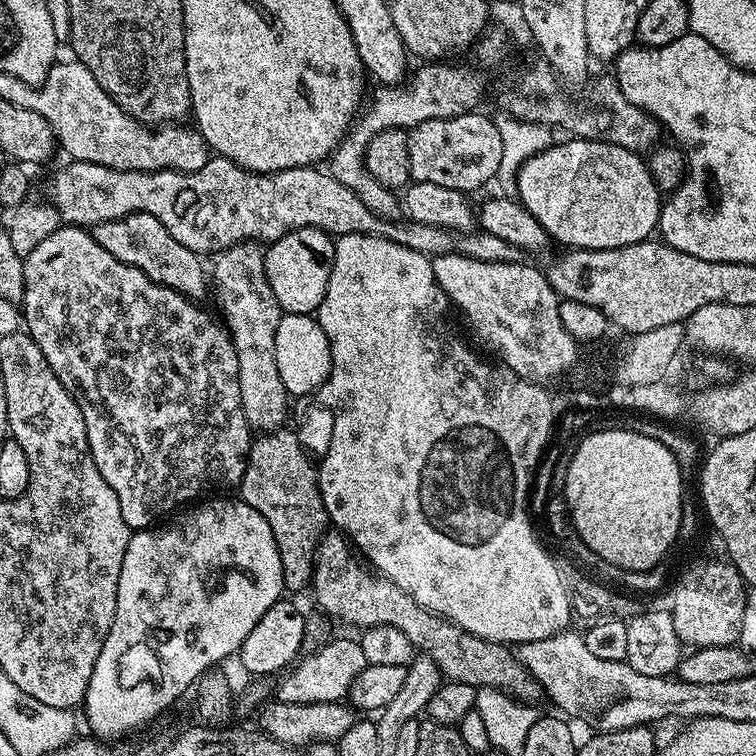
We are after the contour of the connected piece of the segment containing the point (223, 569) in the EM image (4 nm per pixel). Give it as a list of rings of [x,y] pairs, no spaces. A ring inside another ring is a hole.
[[[212,500],[209,504],[197,503],[197,508],[189,507],[181,520],[168,524],[165,528],[153,526],[133,531],[130,546],[126,546],[126,558],[122,558],[122,574],[118,574],[118,606],[114,606],[114,626],[110,626],[110,634],[106,634],[106,642],[102,646],[102,654],[98,654],[98,662],[94,662],[94,674],[90,674],[90,686],[86,686],[82,713],[88,719],[88,728],[93,737],[101,742],[120,740],[139,728],[144,728],[155,716],[166,711],[184,691],[191,689],[201,675],[213,666],[220,666],[227,656],[235,657],[240,651],[242,642],[246,642],[246,634],[258,626],[258,618],[270,610],[282,598],[285,591],[282,578],[282,558],[278,558],[278,546],[274,542],[274,534],[270,530],[270,522],[254,510],[244,500]]]

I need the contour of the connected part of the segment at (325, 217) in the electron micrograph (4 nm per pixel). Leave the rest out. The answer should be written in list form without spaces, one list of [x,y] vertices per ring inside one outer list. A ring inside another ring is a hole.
[[[213,155],[202,170],[193,172],[122,172],[94,162],[72,160],[53,174],[48,196],[61,221],[68,226],[95,226],[123,220],[135,212],[150,214],[158,218],[186,250],[201,258],[207,257],[207,252],[215,254],[244,240],[271,242],[294,230],[317,228],[333,238],[346,234],[386,238],[429,258],[456,252],[478,262],[519,264],[522,260],[518,246],[510,246],[510,242],[502,242],[502,238],[494,238],[494,234],[479,230],[451,232],[407,218],[384,220],[374,214],[350,186],[342,186],[338,178],[316,166],[273,173],[251,172],[224,156]]]

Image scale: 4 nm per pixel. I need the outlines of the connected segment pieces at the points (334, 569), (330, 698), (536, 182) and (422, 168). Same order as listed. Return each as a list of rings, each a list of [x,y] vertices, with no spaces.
[[[336,530],[325,531],[316,545],[310,593],[326,615],[344,624],[357,624],[360,630],[375,625],[395,626],[410,638],[413,649],[435,661],[443,675],[451,676],[458,682],[466,682],[477,690],[502,688],[508,695],[525,702],[536,702],[536,699],[541,698],[540,684],[505,645],[492,644],[489,640],[463,632],[446,617],[426,610],[393,580],[387,580],[385,576],[369,570],[359,559],[356,561],[351,551],[353,549],[349,541]]]
[[[352,638],[352,640],[332,640],[329,644],[322,645],[317,652],[310,653],[304,661],[302,660],[279,677],[281,679],[280,685],[276,688],[275,696],[277,701],[294,702],[295,704],[343,701],[349,695],[352,683],[368,666],[366,658],[362,654],[360,641],[356,638]]]
[[[571,138],[565,144],[553,143],[530,158],[516,175],[516,191],[520,203],[542,224],[549,241],[556,240],[565,249],[589,248],[610,250],[630,246],[649,239],[660,223],[662,194],[650,178],[645,157],[617,144],[595,138]]]
[[[473,110],[445,120],[422,122],[408,132],[410,174],[415,182],[434,182],[434,186],[450,186],[472,194],[475,188],[496,180],[496,171],[502,162],[502,134],[493,117]]]

